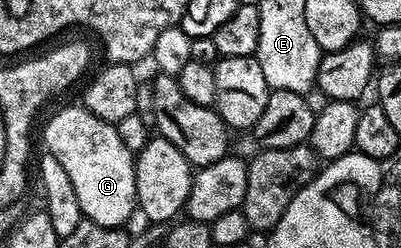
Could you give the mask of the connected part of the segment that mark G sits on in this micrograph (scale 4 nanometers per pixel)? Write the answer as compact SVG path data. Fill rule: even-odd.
M84 105L65 106L58 114L49 118L45 126L45 147L44 149L59 164L63 164L71 185L75 188L75 196L79 199L79 208L82 215L88 221L104 226L124 227L125 221L137 210L137 193L135 192L135 155L129 151L127 144L119 140L119 132L116 125L104 122L95 116Z

